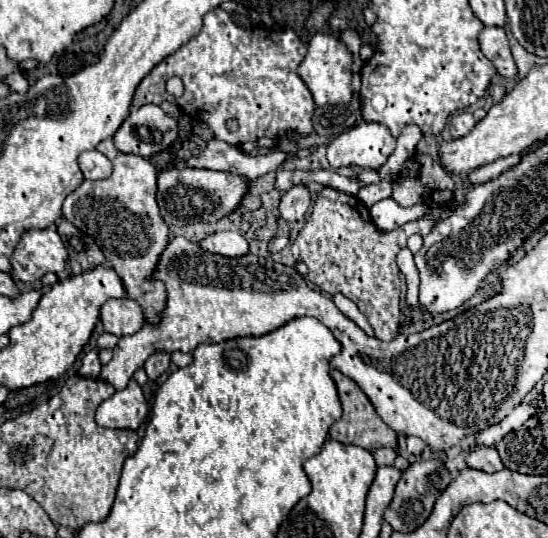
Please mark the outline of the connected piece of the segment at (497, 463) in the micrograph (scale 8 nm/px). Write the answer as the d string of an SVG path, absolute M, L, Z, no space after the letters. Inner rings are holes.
M481 447L481 449L473 449L467 455L467 465L485 473L495 473L501 471L505 465L501 463L501 457L497 453L495 447Z

